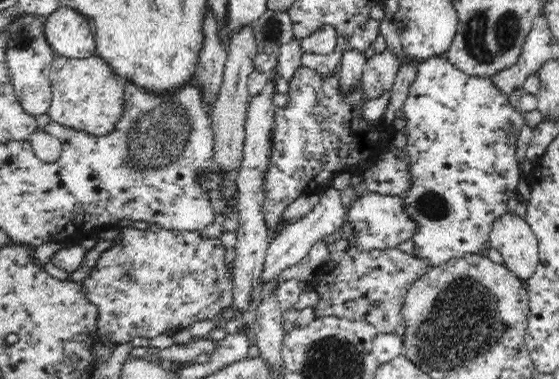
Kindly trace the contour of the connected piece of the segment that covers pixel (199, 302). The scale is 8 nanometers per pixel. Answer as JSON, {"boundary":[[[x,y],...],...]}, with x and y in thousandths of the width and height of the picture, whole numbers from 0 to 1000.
{"boundary":[[[268,594],[261,609],[225,596],[211,652],[190,660],[165,728],[145,741],[157,794],[175,813],[174,879],[208,908],[234,894],[283,889],[301,868],[336,865],[361,842],[388,842],[408,805],[417,805],[417,704],[404,704],[403,657],[394,628],[361,628],[358,612],[318,609]]]}

